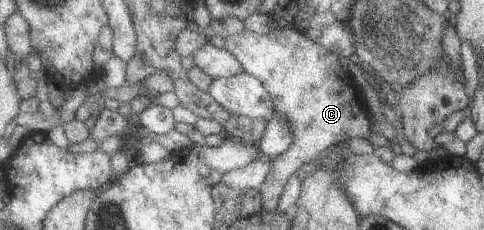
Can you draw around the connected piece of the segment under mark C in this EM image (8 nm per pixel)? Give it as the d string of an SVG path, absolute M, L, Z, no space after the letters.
M245 28L241 33L225 33L222 39L223 49L239 61L242 71L261 82L274 113L287 120L293 136L291 146L272 158L271 170L257 190L262 199L261 212L273 214L287 179L303 164L315 160L325 148L338 142L369 134L367 103L363 102L351 75L342 70L341 60L295 29L256 34Z

